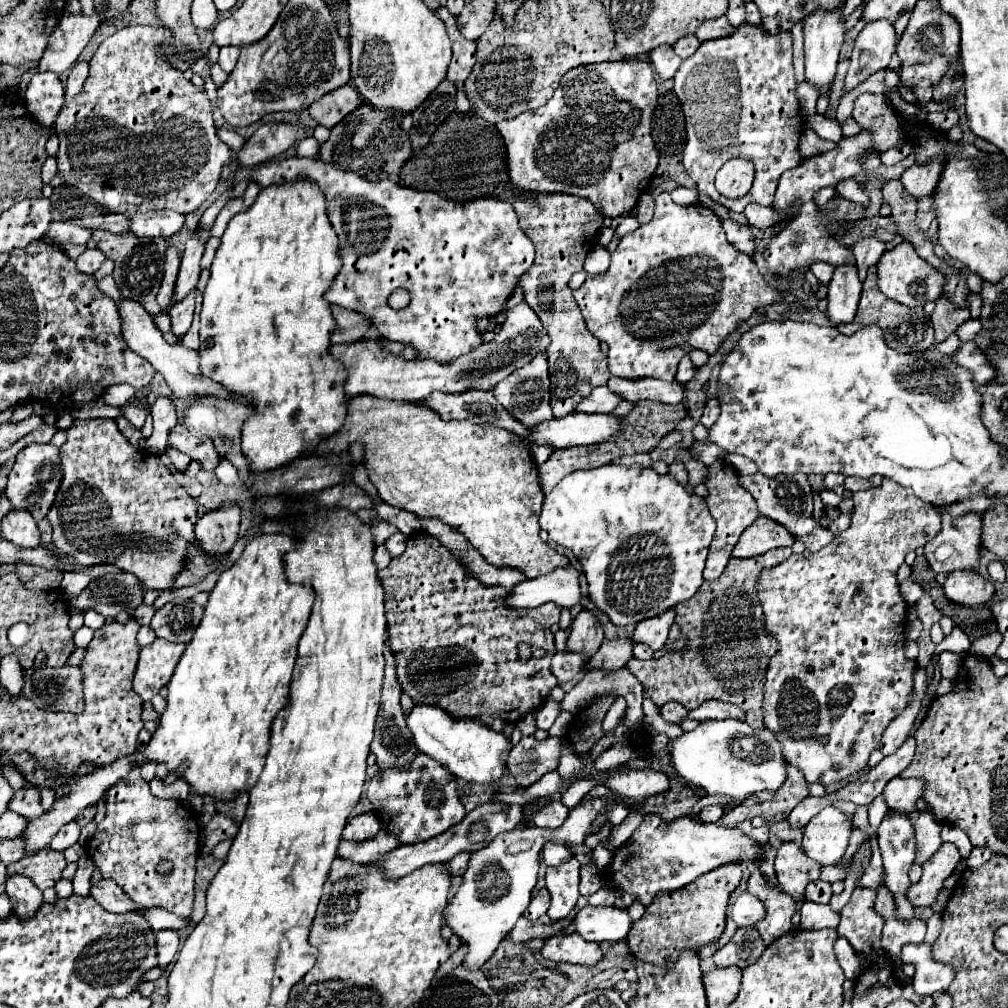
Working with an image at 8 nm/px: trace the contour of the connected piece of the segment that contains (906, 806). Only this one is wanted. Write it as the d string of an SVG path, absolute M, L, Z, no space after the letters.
M897 776L885 786L883 794L891 810L901 810L911 814L911 818L915 818L917 816L915 802L923 796L923 788L925 788L923 780L905 780Z

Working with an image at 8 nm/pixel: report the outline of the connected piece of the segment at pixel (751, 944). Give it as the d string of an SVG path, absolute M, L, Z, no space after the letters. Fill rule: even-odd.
M753 926L739 928L733 940L713 956L713 962L719 968L727 968L727 966L745 968L747 964L755 962L763 950L765 950L765 944L763 940L759 940L759 932L755 932Z

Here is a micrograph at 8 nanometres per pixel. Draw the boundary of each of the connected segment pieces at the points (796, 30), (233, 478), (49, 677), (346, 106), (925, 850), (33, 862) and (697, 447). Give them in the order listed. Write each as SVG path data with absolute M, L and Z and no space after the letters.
M803 20L797 22L790 30L793 38L793 66L798 84L805 80Z
M221 458L219 468L215 470L215 476L217 476L219 482L225 484L225 486L235 486L235 484L237 484L237 470L231 468L231 464L229 464L225 458Z
M77 666L39 668L25 682L23 694L43 710L79 714L83 704L83 676Z
M345 84L343 88L337 88L335 92L323 96L315 104L311 104L309 114L325 128L333 128L339 124L349 112L353 112L357 106L363 104L363 98L351 84Z
M921 812L915 822L915 834L917 834L917 840L919 838L925 840L921 844L917 842L917 860L919 864L923 864L941 846L941 824L931 812Z
M45 848L43 852L37 852L35 856L23 856L21 860L9 864L7 876L13 876L13 874L27 876L33 880L33 884L39 890L45 890L57 884L65 866L67 866L67 860L61 852L51 852L49 848Z
M695 442L689 450L701 454L701 456L697 456L697 460L699 460L699 462L705 462L705 464L709 464L709 466L711 466L715 460L727 456L727 452L725 452L723 448L719 448L719 446L715 446L715 444L699 444L699 442Z

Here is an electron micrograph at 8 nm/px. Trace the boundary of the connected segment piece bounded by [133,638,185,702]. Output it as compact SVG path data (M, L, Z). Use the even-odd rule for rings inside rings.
M159 638L153 644L141 648L133 688L145 702L159 694L159 690L169 682L183 650L185 644L173 644Z

